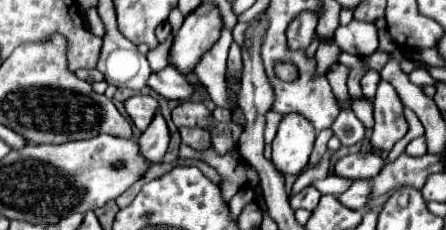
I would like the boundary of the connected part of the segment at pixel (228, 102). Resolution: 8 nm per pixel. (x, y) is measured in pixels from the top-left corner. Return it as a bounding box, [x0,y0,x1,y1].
[193,28,233,109]

